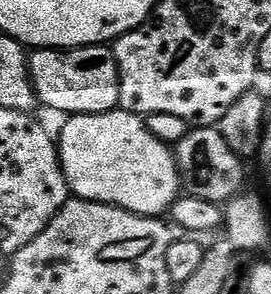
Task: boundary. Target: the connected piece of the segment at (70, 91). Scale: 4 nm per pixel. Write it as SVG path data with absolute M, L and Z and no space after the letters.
M112 47L88 48L38 48L28 57L29 81L38 101L53 112L65 112L69 116L90 116L114 111L120 105L119 70Z

